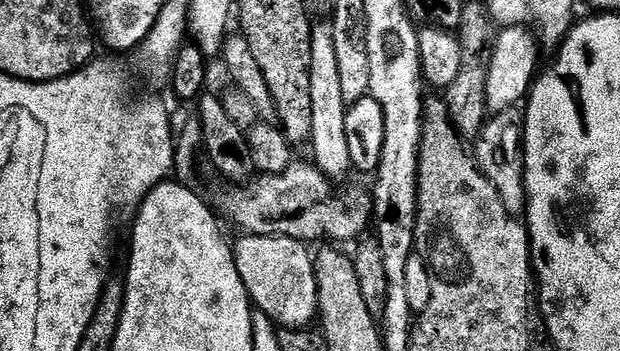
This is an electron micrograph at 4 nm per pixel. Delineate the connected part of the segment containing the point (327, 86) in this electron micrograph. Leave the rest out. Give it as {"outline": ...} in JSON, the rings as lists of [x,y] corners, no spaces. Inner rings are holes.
{"outline":[[[315,23],[312,28],[312,64],[311,96],[312,96],[312,136],[310,147],[314,154],[314,160],[323,175],[334,178],[351,171],[349,145],[346,141],[345,116],[348,104],[342,98],[342,84],[339,83],[339,69],[337,52],[334,50],[331,27]]]}

